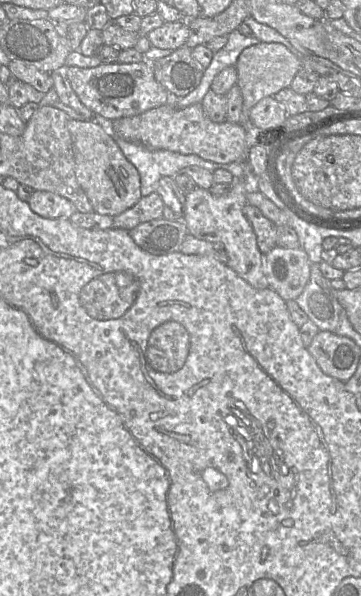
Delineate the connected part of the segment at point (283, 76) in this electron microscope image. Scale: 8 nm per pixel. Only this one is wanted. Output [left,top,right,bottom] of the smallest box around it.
[236,42,301,149]

